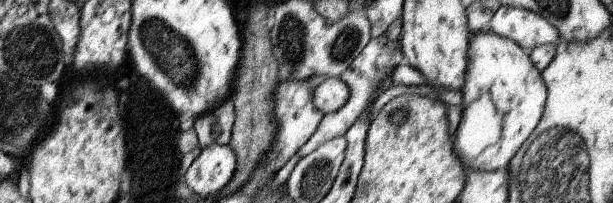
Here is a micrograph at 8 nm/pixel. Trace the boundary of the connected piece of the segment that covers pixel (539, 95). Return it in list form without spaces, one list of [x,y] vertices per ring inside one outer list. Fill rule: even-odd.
[[[491,30],[471,34],[468,47],[468,66],[465,68],[462,93],[462,118],[459,135],[455,135],[454,154],[462,161],[465,171],[495,171],[505,169],[521,144],[537,127],[544,112],[547,88],[541,72],[531,61],[529,51],[518,43],[498,36]],[[489,123],[495,123],[499,139],[485,147],[479,155],[463,155],[463,137],[485,137]]]

